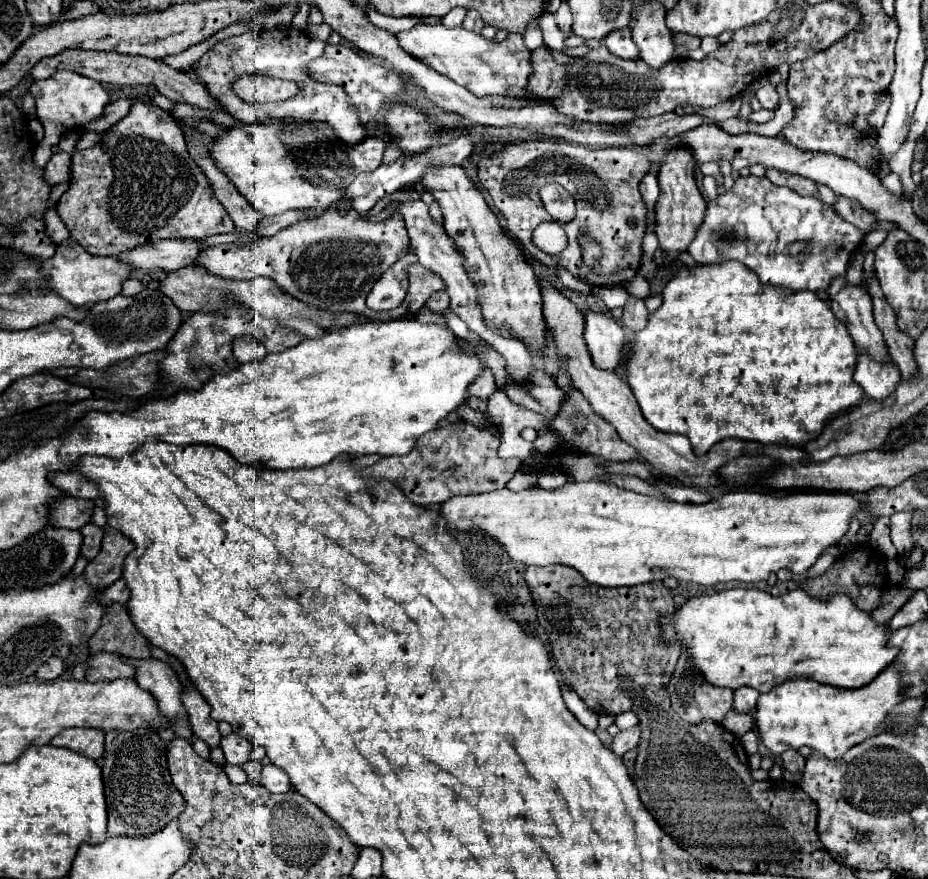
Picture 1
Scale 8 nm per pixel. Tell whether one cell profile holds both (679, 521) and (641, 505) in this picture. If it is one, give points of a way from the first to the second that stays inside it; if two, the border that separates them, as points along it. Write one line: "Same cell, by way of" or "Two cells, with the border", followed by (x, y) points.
Same cell, by way of (657, 524)

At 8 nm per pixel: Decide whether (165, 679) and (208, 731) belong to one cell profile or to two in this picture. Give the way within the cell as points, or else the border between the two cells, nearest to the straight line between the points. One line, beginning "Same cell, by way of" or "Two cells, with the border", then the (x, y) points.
Two cells, with the border (183, 686), (183, 691), (180, 697), (182, 703), (184, 704), (184, 709), (186, 710), (187, 716), (189, 717), (189, 722), (193, 731), (194, 739)

